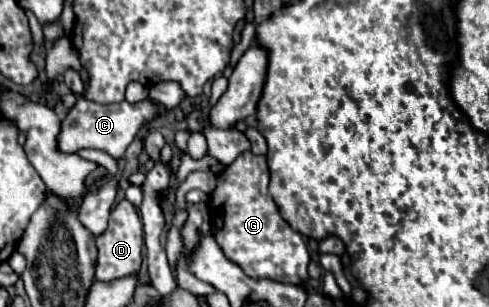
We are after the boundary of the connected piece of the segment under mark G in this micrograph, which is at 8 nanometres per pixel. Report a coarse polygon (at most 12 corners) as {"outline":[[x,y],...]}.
{"outline":[[242,152],[208,200],[214,238],[246,276],[300,286],[310,254]]}

